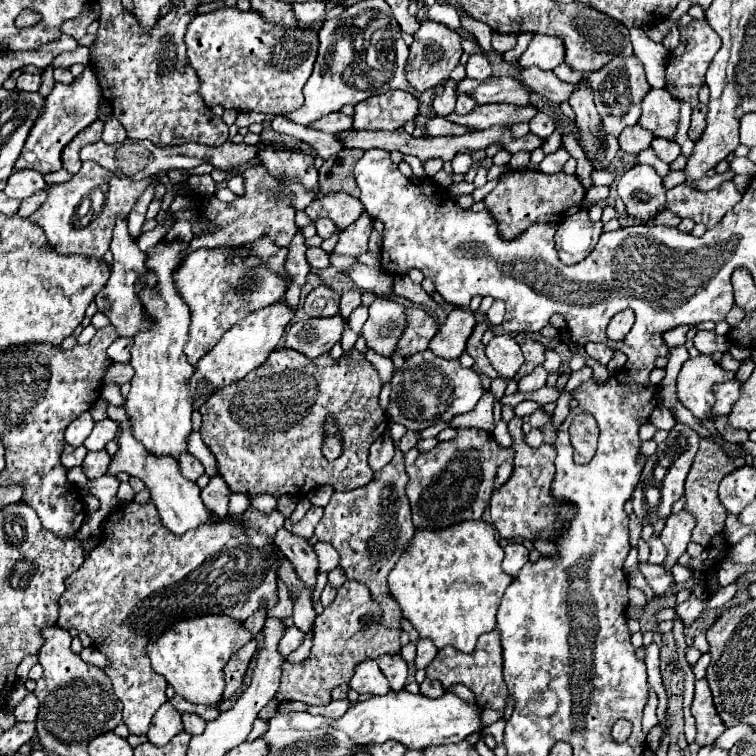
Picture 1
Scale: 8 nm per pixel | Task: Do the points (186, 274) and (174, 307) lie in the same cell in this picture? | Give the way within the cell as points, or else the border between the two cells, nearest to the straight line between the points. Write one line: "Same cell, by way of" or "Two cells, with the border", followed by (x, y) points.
Two cells, with the border (185, 257), (184, 261), (180, 264), (180, 268), (175, 271), (174, 282), (180, 296), (190, 307), (191, 312), (188, 341), (183, 349), (188, 360)

